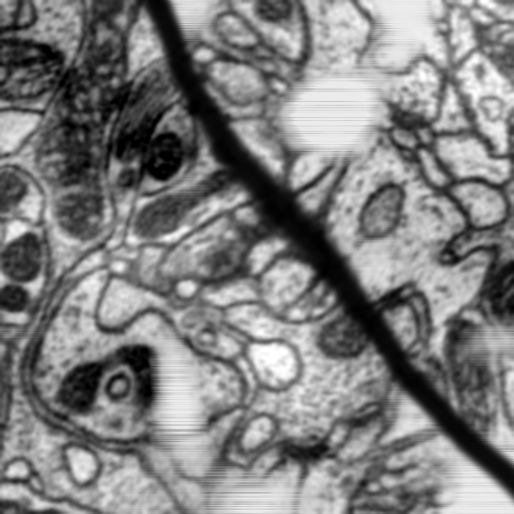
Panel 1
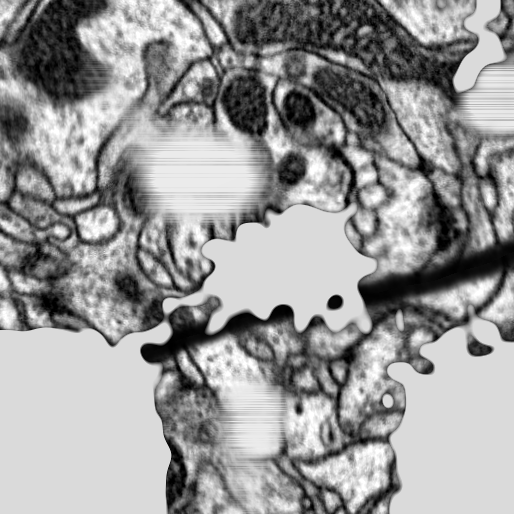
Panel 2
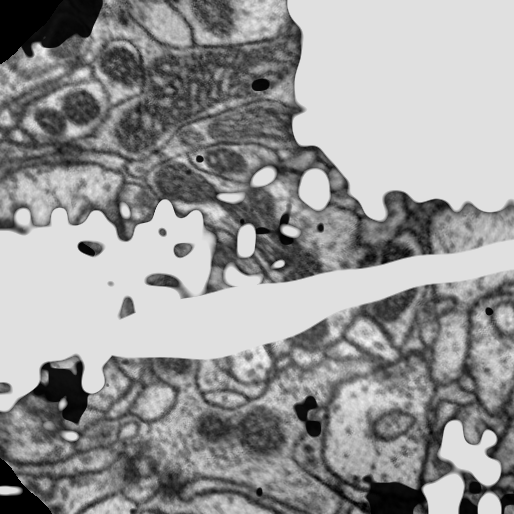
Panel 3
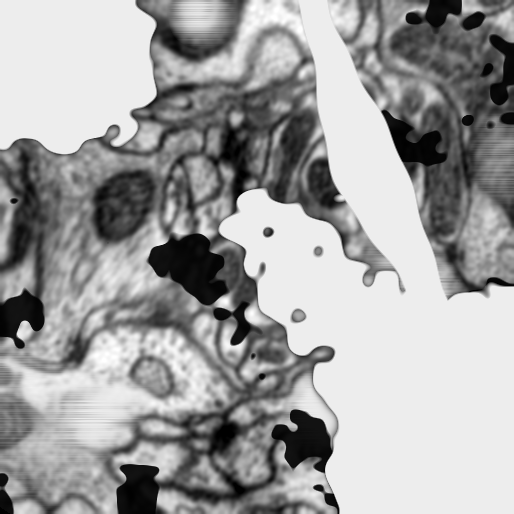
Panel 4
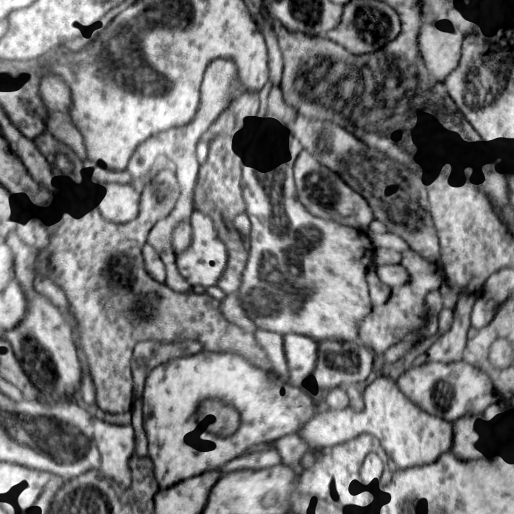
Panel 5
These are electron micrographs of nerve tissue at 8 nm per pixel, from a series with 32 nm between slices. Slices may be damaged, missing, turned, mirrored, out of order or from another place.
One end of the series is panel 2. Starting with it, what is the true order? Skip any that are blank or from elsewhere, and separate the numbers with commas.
2, 3, 5, 1, 4

